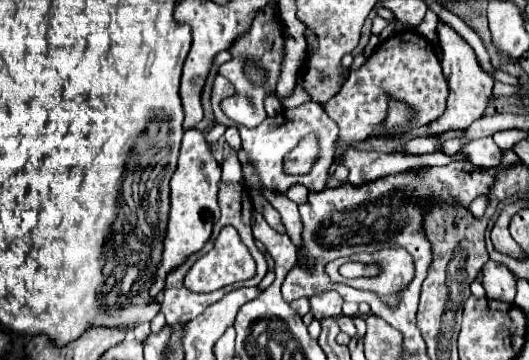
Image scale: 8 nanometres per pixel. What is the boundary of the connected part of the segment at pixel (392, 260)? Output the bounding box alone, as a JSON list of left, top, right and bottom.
[327,247,415,305]

